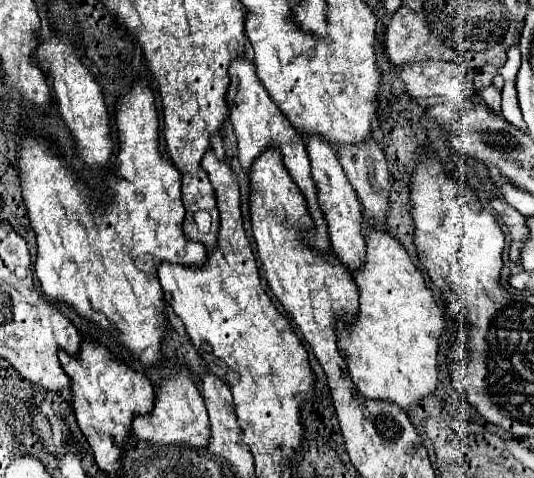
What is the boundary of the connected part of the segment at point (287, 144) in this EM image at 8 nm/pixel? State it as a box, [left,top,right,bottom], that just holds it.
[227,54,331,252]

